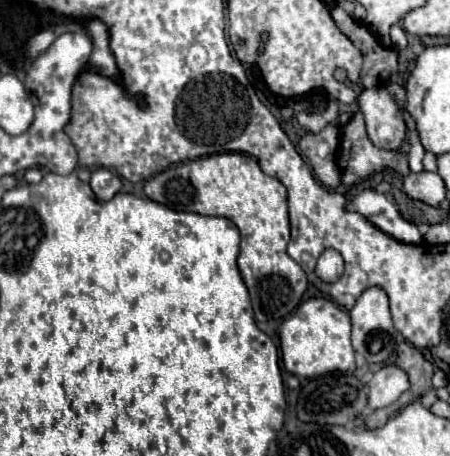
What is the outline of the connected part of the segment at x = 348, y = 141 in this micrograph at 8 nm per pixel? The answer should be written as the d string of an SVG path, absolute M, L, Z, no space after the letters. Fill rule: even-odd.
M356 112L348 126L342 128L336 164L346 186L352 186L360 178L366 178L384 168L394 168L402 176L408 174L408 160L404 154L380 150L370 142L360 112Z

